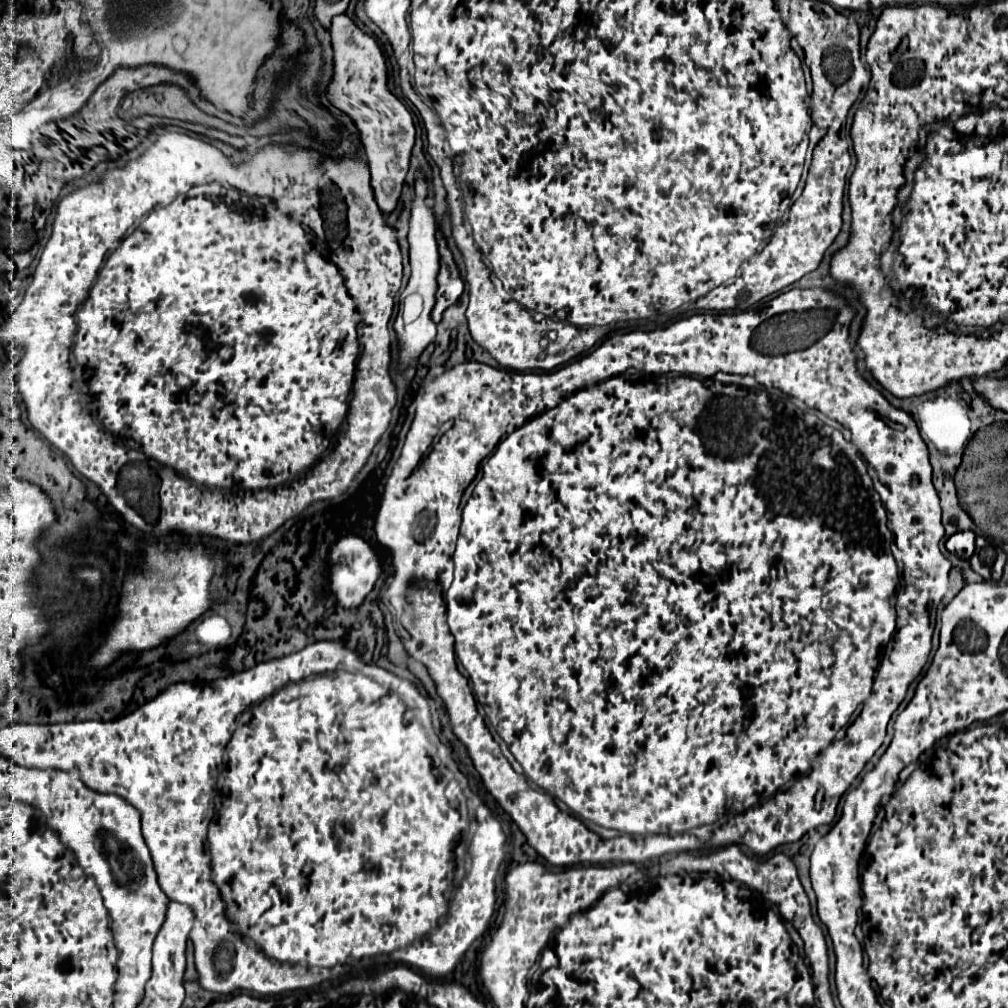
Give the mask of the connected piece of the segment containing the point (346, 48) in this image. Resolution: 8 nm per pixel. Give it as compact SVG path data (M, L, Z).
M349 15L333 17L329 31L335 51L335 75L327 95L331 103L347 113L361 131L361 141L369 159L375 201L383 215L389 215L401 197L401 187L415 143L415 125L407 107L387 87L387 65L377 41L363 33Z

